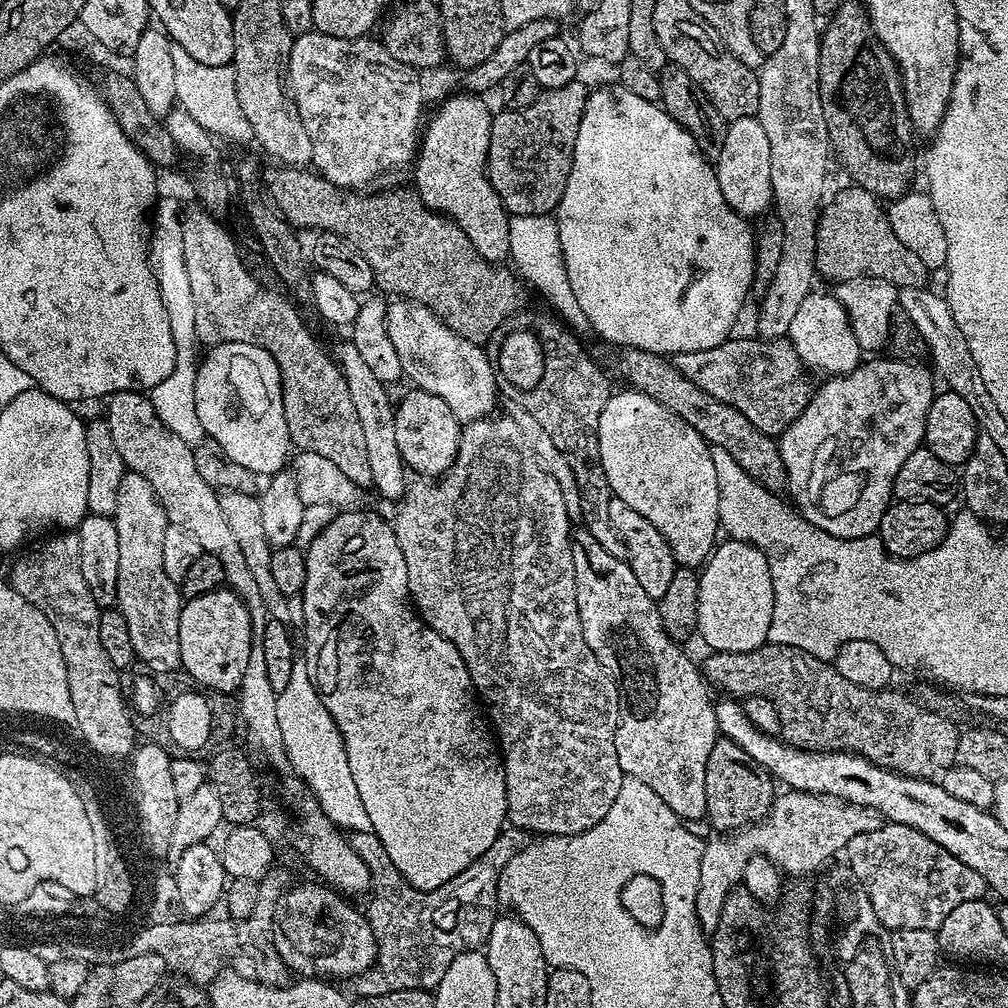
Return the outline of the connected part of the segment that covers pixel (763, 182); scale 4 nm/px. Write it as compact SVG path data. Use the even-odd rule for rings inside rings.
M756 116L738 118L729 123L726 142L722 142L722 150L714 157L714 167L722 198L726 198L729 206L740 216L763 217L772 208L770 142L766 139L766 130L762 130L762 122Z

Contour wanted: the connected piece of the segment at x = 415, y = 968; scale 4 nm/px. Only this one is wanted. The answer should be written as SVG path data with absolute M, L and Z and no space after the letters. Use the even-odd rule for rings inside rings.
M354 832L350 839L358 858L362 858L362 862L366 862L368 867L372 897L368 900L366 915L376 939L375 965L350 980L357 997L415 988L434 990L438 982L442 982L446 966L450 966L450 962L454 962L458 954L480 950L487 945L488 935L498 915L497 898L490 898L490 894L486 894L486 900L482 900L482 904L474 902L458 908L456 924L452 926L448 926L448 922L444 922L444 926L418 926L416 922L422 910L406 910L406 904L414 900L412 887L402 878L394 862L390 862L390 854L386 854L376 833Z

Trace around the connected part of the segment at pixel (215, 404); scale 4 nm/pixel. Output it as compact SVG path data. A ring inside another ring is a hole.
M246 342L211 345L203 353L196 369L194 410L198 410L198 422L205 437L218 441L222 450L226 450L226 454L234 458L234 462L246 466L246 470L250 470L257 478L271 478L276 473L285 471L290 460L290 441L282 406L282 382L278 362L274 362L274 358L264 348Z

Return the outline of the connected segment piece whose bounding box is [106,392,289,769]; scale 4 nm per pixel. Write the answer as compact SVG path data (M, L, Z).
M115 392L107 397L107 404L106 419L110 426L110 435L114 437L114 446L118 446L118 454L122 454L125 469L142 474L142 478L146 478L146 482L154 486L154 494L162 510L166 510L169 524L187 530L198 541L201 550L214 554L214 558L222 562L227 587L235 592L250 614L252 645L250 662L246 666L246 674L242 674L238 689L238 716L243 727L244 724L248 727L248 740L260 751L261 758L276 768L287 769L288 755L282 742L282 730L278 730L277 693L274 686L270 686L270 678L266 674L266 657L262 650L262 634L266 634L270 617L266 602L262 602L258 582L254 582L253 576L250 575L242 549L222 514L219 495L216 489L209 486L206 478L198 474L198 466L194 466L193 445L182 442L178 434L170 434L170 430L162 426L162 422L154 414L151 399L145 393Z

